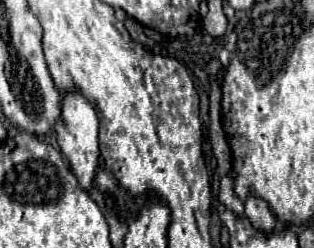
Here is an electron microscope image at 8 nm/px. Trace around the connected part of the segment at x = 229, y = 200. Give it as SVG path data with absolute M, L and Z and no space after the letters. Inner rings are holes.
M226 174L220 182L220 202L230 210L234 212L236 216L244 216L244 204L234 196L234 188L232 188L232 180L234 180L234 174Z

